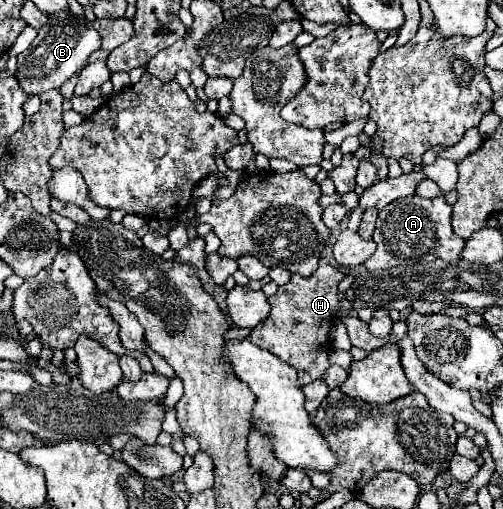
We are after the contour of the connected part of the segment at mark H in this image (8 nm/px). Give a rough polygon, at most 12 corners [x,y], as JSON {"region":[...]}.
{"region":[[319,259],[269,297],[251,341],[307,385],[343,319],[339,267]]}

